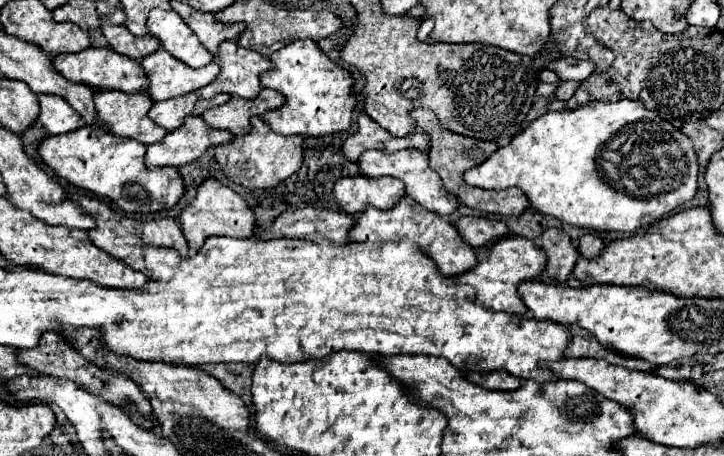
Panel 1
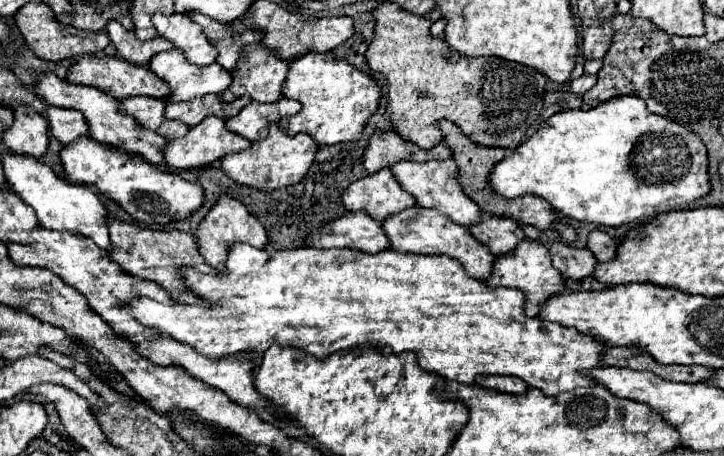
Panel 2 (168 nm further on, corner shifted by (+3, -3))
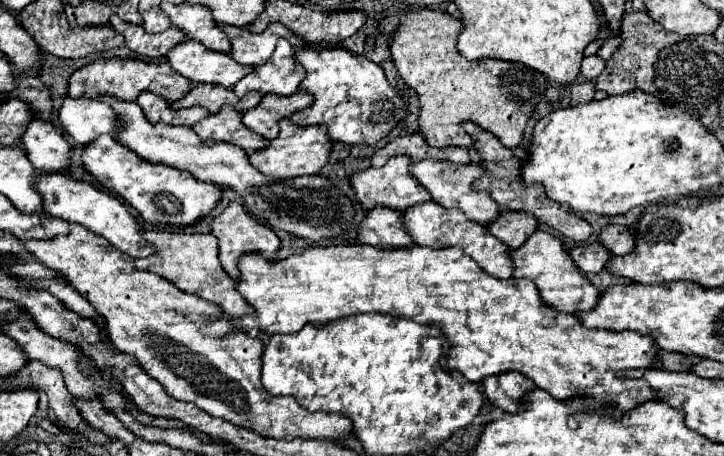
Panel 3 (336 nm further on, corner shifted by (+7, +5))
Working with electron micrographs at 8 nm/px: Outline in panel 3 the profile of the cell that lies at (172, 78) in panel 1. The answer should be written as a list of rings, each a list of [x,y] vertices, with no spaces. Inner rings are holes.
[[[193,40],[179,42],[165,58],[175,72],[195,84],[211,82],[233,88],[245,74],[253,72],[253,66],[241,66],[229,54],[205,50],[205,46]]]

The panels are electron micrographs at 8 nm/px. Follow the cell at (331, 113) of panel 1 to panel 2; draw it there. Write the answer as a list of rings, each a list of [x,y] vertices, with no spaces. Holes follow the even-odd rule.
[[[305,54],[291,60],[283,86],[285,98],[301,102],[303,108],[295,116],[279,120],[281,130],[289,136],[307,132],[319,146],[357,142],[369,118],[377,112],[381,100],[381,86],[373,76],[357,70],[349,62],[335,58],[333,54]]]

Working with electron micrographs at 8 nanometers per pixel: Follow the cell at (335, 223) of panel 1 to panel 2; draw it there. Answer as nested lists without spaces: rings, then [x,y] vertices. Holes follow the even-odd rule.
[[[347,212],[321,228],[321,234],[315,232],[307,242],[315,248],[351,248],[367,254],[377,254],[391,246],[383,224],[363,212]]]

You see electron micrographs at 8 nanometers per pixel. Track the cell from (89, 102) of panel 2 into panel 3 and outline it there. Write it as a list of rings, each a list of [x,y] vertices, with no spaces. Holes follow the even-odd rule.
[[[101,94],[97,98],[111,106],[111,110],[121,120],[121,130],[115,132],[119,144],[129,146],[139,158],[147,162],[165,164],[177,170],[189,170],[195,178],[203,182],[213,182],[217,186],[229,186],[237,190],[245,206],[253,216],[267,220],[273,228],[291,232],[295,236],[309,238],[313,242],[339,236],[347,230],[349,220],[353,218],[353,200],[339,192],[329,180],[321,176],[305,176],[305,178],[269,178],[253,168],[247,160],[247,152],[223,142],[203,142],[191,128],[187,126],[171,126],[171,124],[149,124],[143,110],[137,102],[127,102],[119,98],[111,98],[109,94]]]

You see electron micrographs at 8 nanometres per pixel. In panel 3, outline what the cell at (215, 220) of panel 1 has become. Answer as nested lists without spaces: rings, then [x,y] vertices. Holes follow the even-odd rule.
[[[231,202],[219,216],[213,218],[211,222],[211,232],[217,236],[219,240],[219,260],[223,270],[237,280],[237,258],[245,252],[263,252],[265,258],[275,258],[275,252],[279,250],[279,238],[275,236],[275,232],[263,224],[259,224],[253,216],[249,216],[245,212],[245,208],[237,202]]]

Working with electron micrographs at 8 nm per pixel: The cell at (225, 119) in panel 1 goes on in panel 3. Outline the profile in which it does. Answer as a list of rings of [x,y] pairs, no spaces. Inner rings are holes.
[[[301,90],[291,96],[267,94],[255,108],[243,112],[243,124],[269,140],[277,136],[279,118],[287,118],[293,112],[307,108],[311,102],[313,102],[313,96]]]

